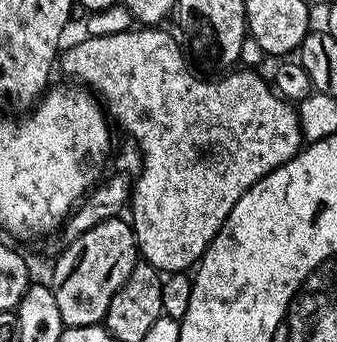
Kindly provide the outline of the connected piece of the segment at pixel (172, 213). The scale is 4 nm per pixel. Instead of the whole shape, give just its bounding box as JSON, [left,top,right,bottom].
[61,28,305,272]

